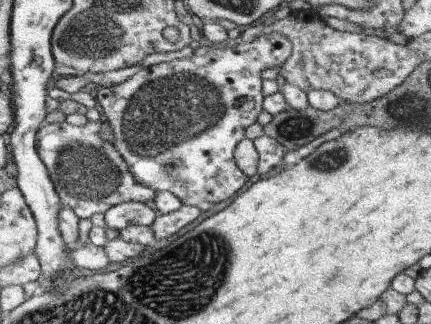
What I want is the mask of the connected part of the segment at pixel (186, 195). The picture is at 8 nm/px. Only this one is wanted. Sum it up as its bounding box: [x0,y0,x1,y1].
[96,34,292,212]

